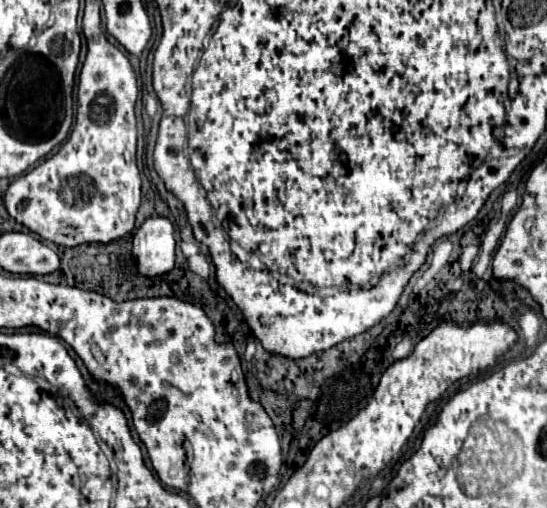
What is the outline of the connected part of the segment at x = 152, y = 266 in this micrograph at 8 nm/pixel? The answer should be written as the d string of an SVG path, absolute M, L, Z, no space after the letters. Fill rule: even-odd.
M152 216L134 234L132 256L136 258L138 272L154 278L168 274L174 268L174 226L168 218Z

